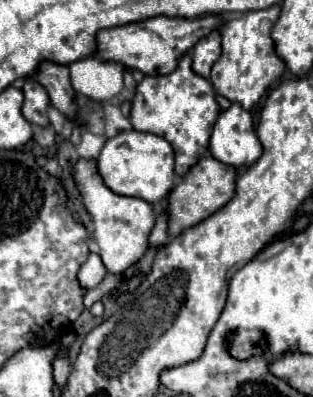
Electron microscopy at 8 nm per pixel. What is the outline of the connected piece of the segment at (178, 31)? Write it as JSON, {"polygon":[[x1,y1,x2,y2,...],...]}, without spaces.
{"polygon":[[155,16,143,22,107,28,97,32,97,52,95,56,105,62,117,62,129,70,141,70,143,74,169,74,177,66,177,60,193,48,193,44,219,28,217,16,203,16,201,20,181,20,169,16]]}

